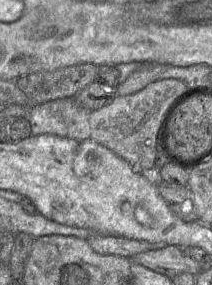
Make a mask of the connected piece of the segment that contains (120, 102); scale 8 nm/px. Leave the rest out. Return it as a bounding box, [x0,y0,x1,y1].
[59,78,195,183]

